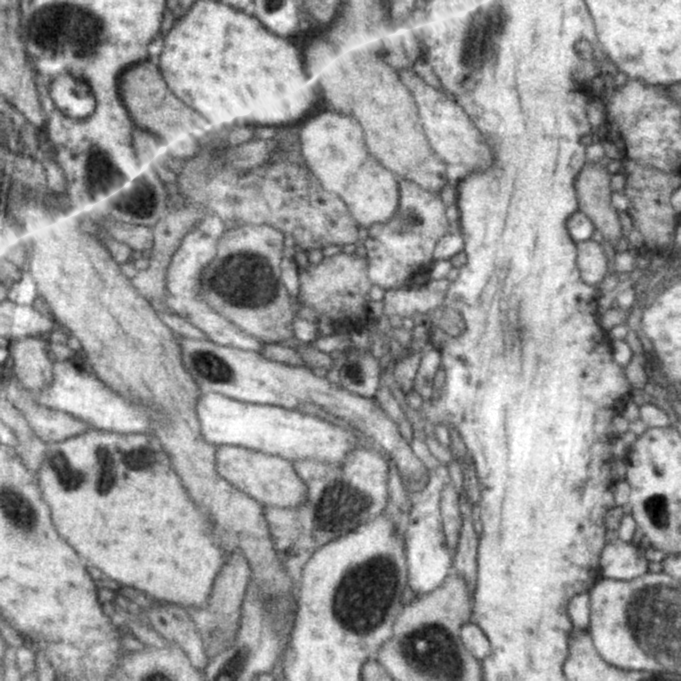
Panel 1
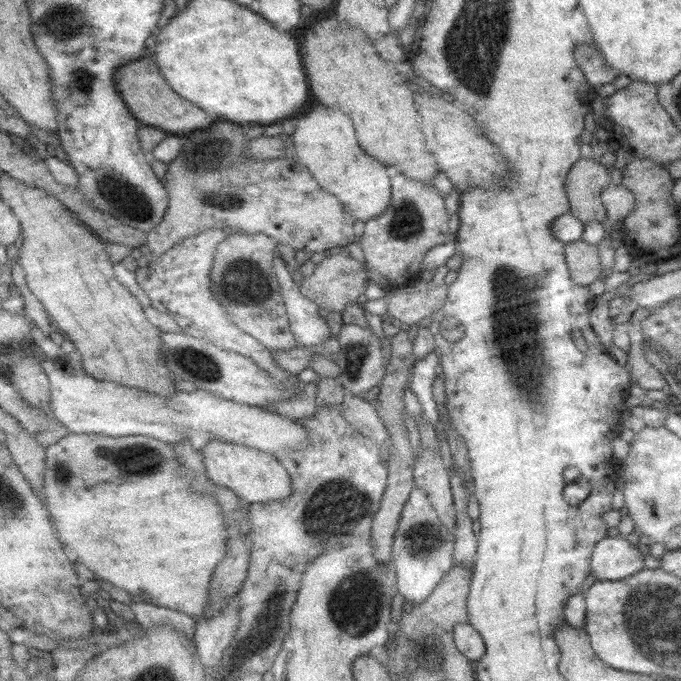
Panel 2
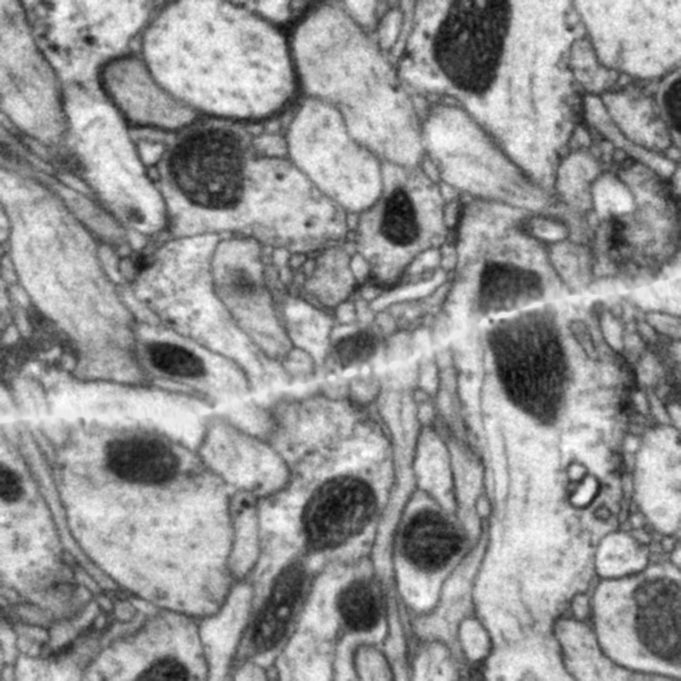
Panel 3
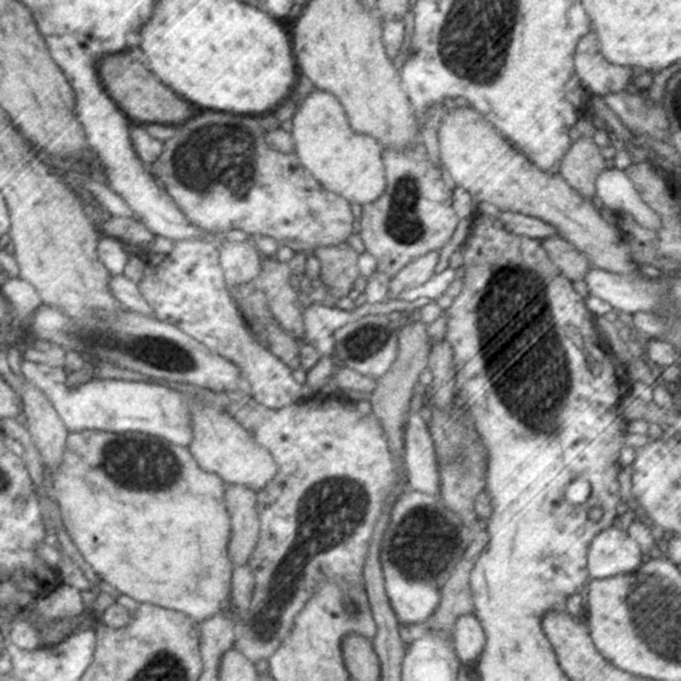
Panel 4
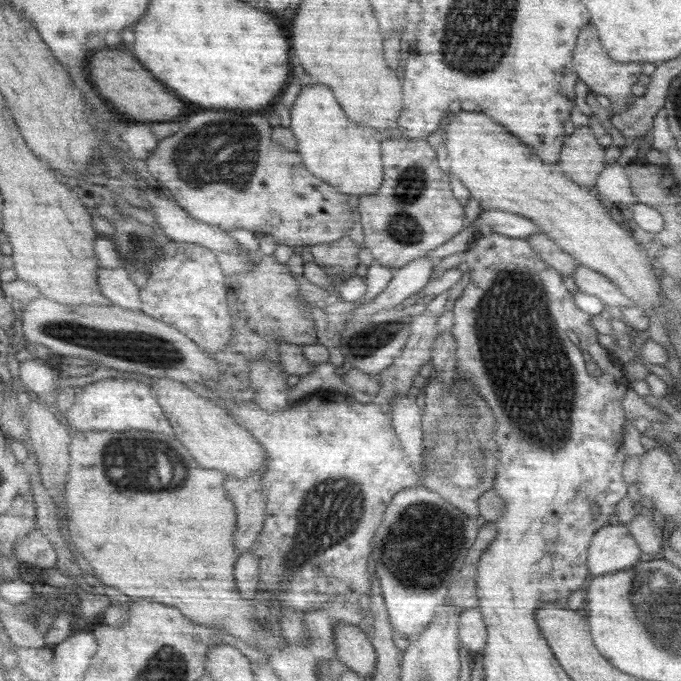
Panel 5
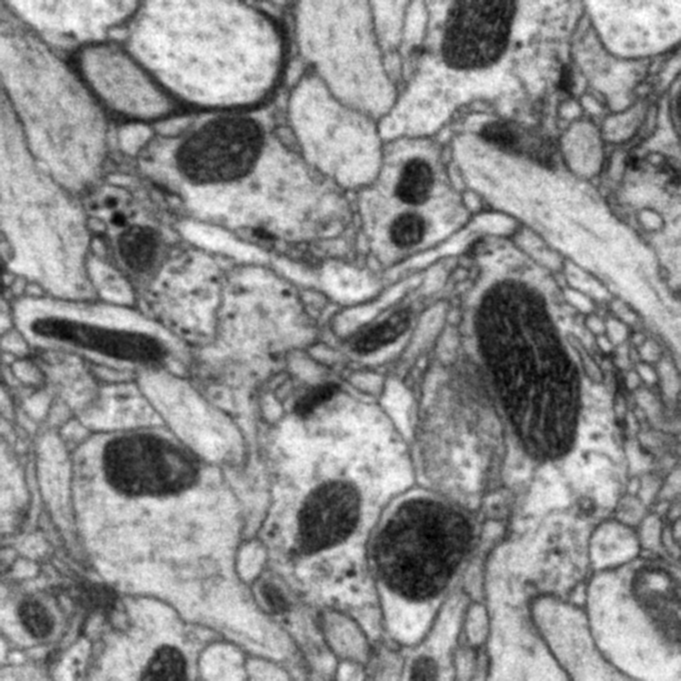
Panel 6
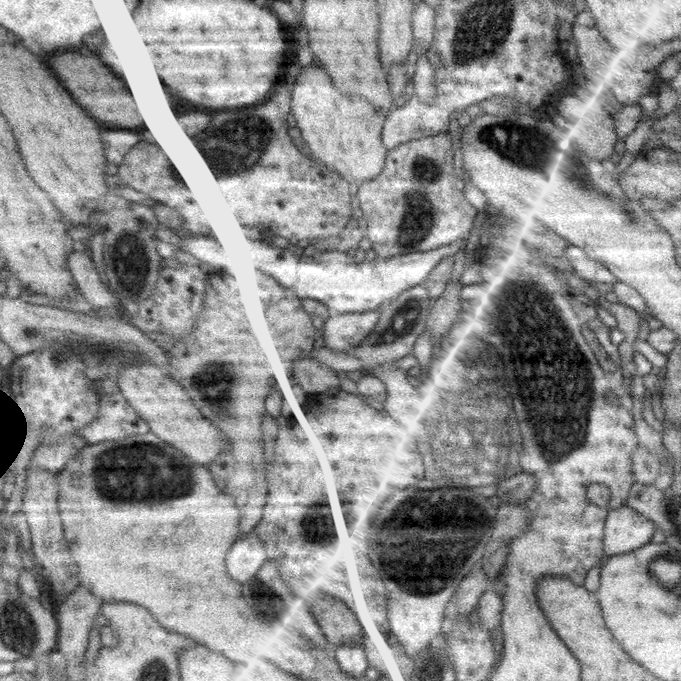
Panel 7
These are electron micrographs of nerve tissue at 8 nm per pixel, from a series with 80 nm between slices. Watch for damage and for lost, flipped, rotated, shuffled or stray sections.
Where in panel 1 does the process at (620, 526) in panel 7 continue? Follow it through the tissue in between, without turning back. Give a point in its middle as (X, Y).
(620, 561)

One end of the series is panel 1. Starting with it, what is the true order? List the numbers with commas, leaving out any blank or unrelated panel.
1, 2, 3, 4, 5, 6, 7

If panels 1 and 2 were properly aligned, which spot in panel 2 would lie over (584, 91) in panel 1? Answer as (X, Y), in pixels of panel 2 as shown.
(580, 93)

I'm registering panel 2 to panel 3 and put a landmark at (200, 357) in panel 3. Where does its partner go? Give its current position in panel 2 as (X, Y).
(206, 356)

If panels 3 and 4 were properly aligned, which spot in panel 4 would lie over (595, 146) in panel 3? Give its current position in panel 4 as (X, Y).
(601, 145)

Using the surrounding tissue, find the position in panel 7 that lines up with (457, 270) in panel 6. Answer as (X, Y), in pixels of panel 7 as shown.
(459, 274)

